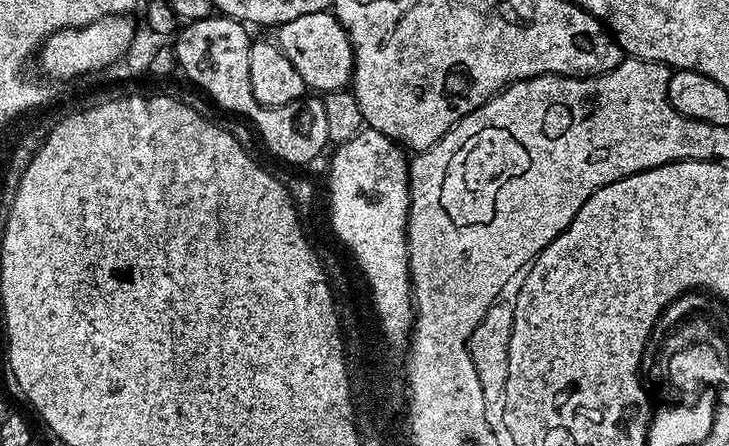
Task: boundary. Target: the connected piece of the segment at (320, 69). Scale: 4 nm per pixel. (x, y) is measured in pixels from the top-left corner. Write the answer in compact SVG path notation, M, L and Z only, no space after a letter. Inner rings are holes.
M331 11L302 14L294 22L275 25L274 43L290 58L294 70L302 74L305 89L316 94L339 92L349 87L352 78L352 43L348 32Z

